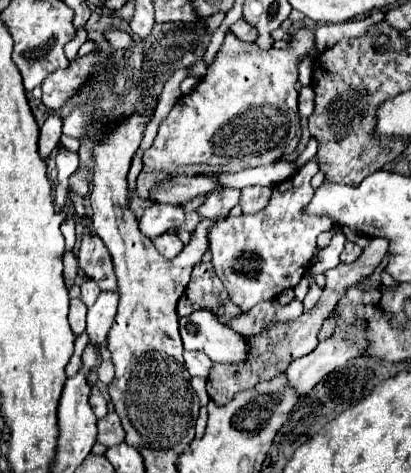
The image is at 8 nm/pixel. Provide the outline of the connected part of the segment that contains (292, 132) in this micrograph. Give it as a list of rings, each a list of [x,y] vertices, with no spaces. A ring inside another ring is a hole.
[[[307,26],[291,32],[291,40],[285,48],[271,48],[271,52],[259,52],[259,48],[255,48],[255,42],[235,40],[235,36],[227,32],[219,52],[207,68],[207,74],[199,80],[191,94],[185,94],[177,100],[169,116],[161,122],[153,146],[143,152],[143,170],[137,178],[137,196],[149,200],[151,190],[167,178],[219,172],[235,174],[245,168],[255,168],[289,156],[301,138],[295,90],[299,74],[297,66],[313,50],[313,46],[315,34]]]

